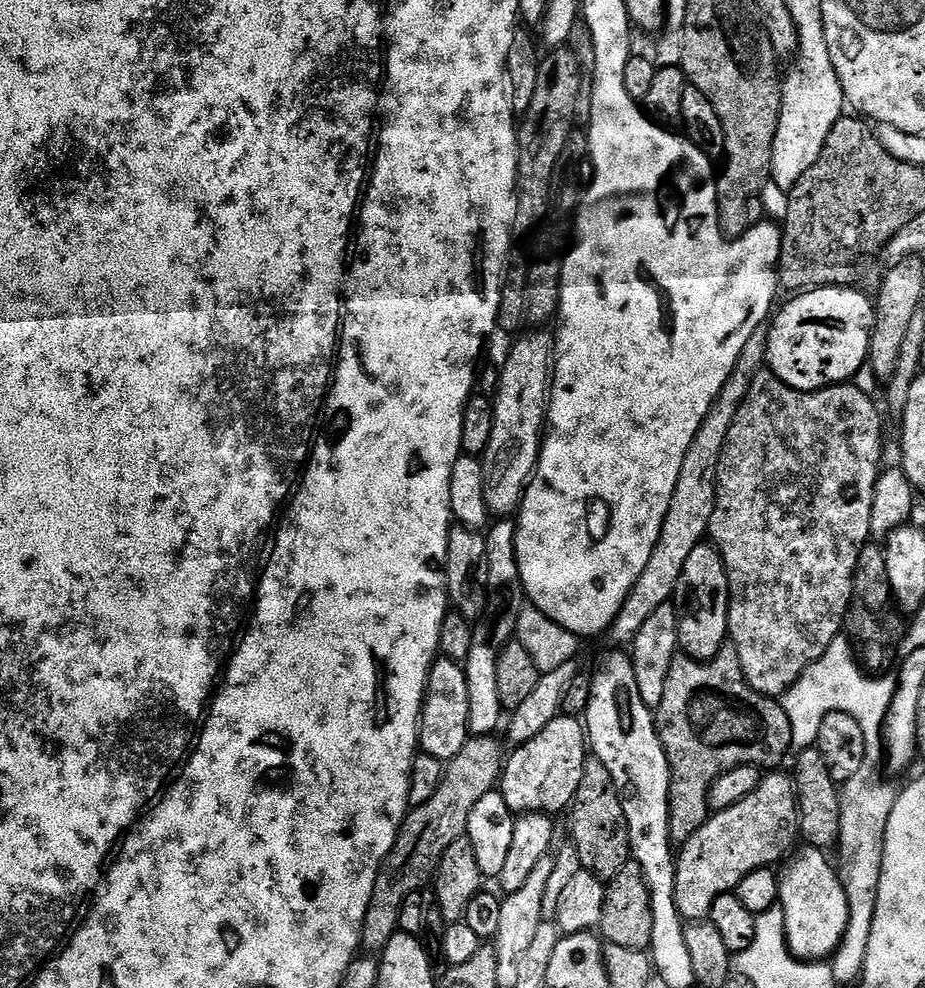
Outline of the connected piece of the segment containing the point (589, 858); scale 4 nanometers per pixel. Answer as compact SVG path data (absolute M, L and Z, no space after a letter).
M595 758L585 762L585 774L577 794L580 800L573 798L570 805L572 812L571 843L576 845L581 869L592 872L597 879L611 882L623 868L627 868L632 855L632 845L626 825L626 808L622 806L616 794L617 781L609 770Z

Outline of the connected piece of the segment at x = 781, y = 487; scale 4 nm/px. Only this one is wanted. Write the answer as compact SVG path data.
M770 370L757 372L752 380L750 390L746 394L744 401L740 403L738 414L730 426L720 459L716 461L716 505L714 506L714 514L710 518L708 536L711 543L715 544L716 549L719 550L720 557L724 559L724 569L728 575L728 636L730 637L730 644L735 648L735 660L743 672L744 680L757 691L764 693L765 696L775 697L777 695L776 692L780 694L792 687L802 671L802 664L799 664L799 660L807 652L814 651L813 653L815 653L817 650L827 648L834 637L841 635L845 616L854 600L852 599L852 575L855 574L856 567L861 563L862 556L848 556L848 560L839 561L840 580L836 580L836 604L832 604L832 600L828 600L828 596L832 596L832 564L824 562L824 569L828 571L828 578L826 578L828 582L824 586L824 592L812 592L812 620L778 620L776 618L776 616L782 616L782 610L776 610L778 606L774 606L774 596L778 598L776 604L782 604L782 594L786 594L786 586L748 588L752 584L752 560L782 562L782 554L812 554L812 546L814 546L814 550L820 552L820 554L812 554L813 561L815 556L826 556L826 552L818 550L818 548L822 548L822 540L814 540L812 542L812 530L822 530L822 528L832 530L832 534L828 532L828 536L834 538L846 526L860 526L860 518L873 518L872 498L875 496L877 477L882 472L880 447L883 446L884 440L880 437L880 412L876 409L875 402L862 389L855 388L854 385L855 383L852 382L829 384L825 387L817 388L815 392L803 392L797 388L791 388L789 384L779 380Z

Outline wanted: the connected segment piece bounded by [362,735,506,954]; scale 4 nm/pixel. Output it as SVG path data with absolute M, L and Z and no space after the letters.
M495 735L472 736L461 752L447 761L444 780L434 798L422 806L412 808L409 816L399 825L396 841L385 863L381 864L372 891L368 913L362 921L362 948L368 954L383 953L385 946L400 926L400 907L409 892L423 889L424 879L432 863L445 855L449 841L467 825L468 814L487 792L493 791L502 774L506 752L500 749Z

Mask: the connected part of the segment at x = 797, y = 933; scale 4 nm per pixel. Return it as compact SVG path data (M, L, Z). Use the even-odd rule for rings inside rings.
M806 846L803 849L780 872L778 904L783 910L785 940L791 954L796 959L820 962L829 959L838 947L830 936L830 923L840 926L846 918L836 909L830 909L828 902L837 896L839 890L841 893L842 888L834 878L834 872L825 858L827 855L819 848Z

